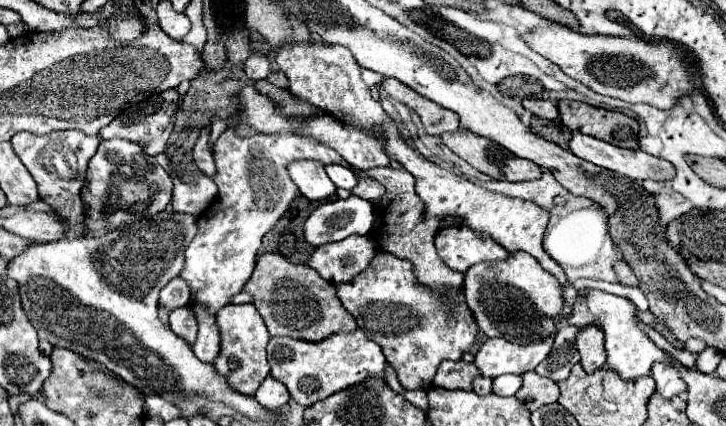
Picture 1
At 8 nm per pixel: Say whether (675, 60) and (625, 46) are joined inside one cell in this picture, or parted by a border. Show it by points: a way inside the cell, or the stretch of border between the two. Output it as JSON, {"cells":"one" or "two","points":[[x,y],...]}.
{"cells":"one","points":[[670,64]]}

